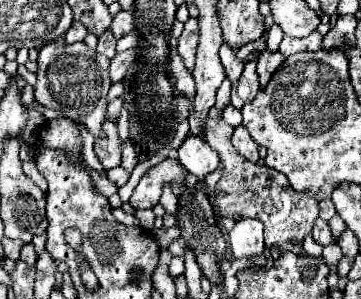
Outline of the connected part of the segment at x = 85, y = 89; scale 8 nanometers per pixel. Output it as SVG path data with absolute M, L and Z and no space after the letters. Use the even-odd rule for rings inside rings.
M57 39L45 45L43 49L39 49L37 65L39 65L39 71L37 71L39 81L35 89L37 101L43 107L65 111L69 119L81 119L85 127L97 137L105 121L107 91L111 87L109 59L105 55L99 55L95 49L91 51L85 43L67 45L65 41Z

